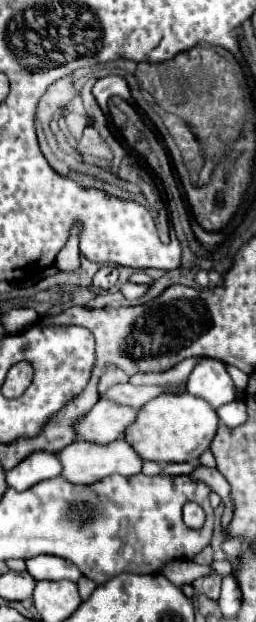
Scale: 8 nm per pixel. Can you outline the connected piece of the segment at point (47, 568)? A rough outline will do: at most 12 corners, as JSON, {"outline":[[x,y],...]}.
{"outline":[[38,555],[26,561],[36,581],[78,581],[82,573],[56,555]]}

